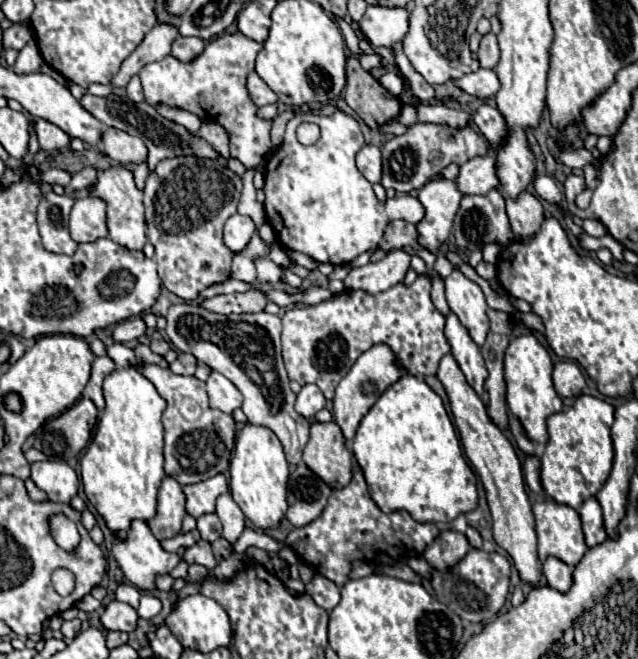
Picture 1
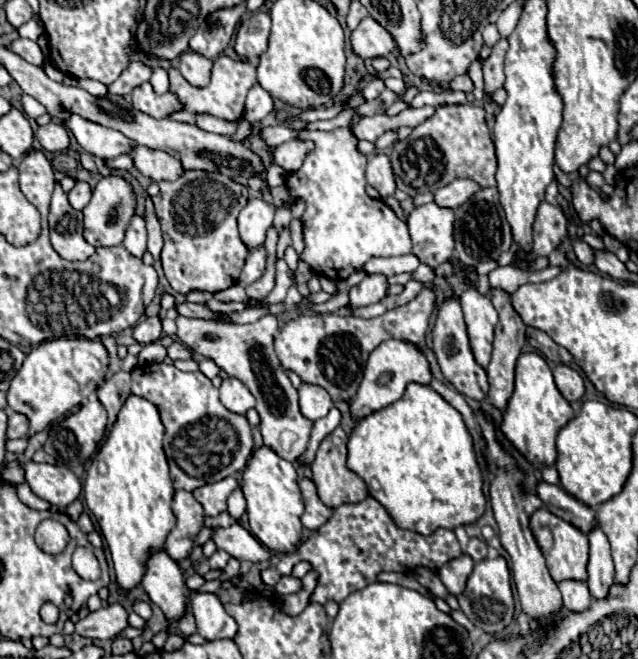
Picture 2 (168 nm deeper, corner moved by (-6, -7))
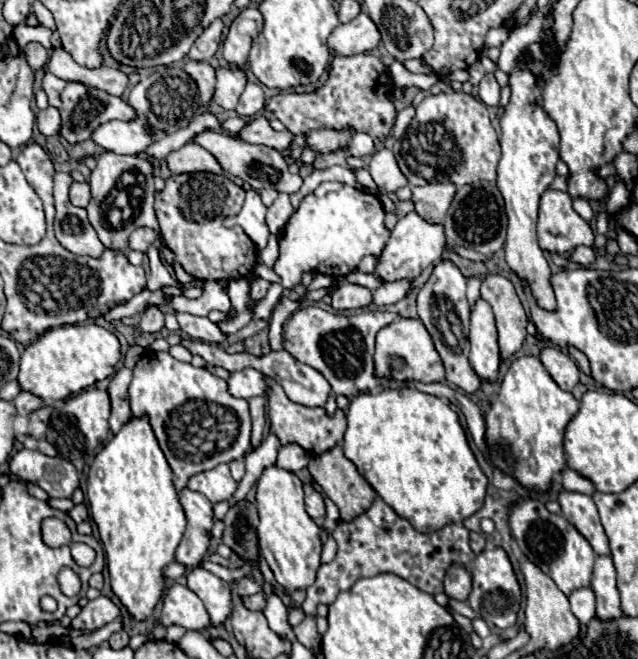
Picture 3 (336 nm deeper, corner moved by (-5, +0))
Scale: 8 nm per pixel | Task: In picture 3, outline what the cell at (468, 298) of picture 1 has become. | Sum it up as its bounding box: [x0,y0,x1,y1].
[469,298,501,380]

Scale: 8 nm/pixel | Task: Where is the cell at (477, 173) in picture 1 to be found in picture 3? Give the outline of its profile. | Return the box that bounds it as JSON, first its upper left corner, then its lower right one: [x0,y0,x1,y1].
[413,182,457,222]

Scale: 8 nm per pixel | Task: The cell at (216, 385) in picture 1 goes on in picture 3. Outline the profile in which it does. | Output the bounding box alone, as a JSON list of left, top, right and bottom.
[229,368,265,398]

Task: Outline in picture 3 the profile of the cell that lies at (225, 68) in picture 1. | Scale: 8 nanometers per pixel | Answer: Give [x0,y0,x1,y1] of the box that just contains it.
[213,68,247,110]

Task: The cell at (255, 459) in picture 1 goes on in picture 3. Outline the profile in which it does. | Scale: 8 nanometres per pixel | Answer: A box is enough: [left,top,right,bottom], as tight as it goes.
[255,464,321,590]

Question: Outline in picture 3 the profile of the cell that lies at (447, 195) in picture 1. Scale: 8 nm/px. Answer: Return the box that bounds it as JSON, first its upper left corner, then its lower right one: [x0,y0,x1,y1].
[373,210,445,282]

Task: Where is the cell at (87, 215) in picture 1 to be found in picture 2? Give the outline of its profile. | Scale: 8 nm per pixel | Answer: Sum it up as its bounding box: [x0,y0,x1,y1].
[84,175,136,247]

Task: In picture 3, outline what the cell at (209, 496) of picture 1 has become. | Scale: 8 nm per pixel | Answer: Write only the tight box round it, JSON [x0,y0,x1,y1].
[187,464,237,504]

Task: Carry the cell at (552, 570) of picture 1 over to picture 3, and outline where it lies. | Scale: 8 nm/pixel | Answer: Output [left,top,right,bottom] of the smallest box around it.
[569,588,595,624]

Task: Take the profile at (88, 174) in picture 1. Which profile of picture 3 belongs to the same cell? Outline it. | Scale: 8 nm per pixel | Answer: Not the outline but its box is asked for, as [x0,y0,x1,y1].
[69,182,89,208]

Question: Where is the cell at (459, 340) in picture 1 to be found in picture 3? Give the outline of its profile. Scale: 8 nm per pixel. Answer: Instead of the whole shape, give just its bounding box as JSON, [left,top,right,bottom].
[417,260,481,394]

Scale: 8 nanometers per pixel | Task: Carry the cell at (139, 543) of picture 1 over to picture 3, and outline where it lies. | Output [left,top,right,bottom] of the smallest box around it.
[159,584,209,630]

